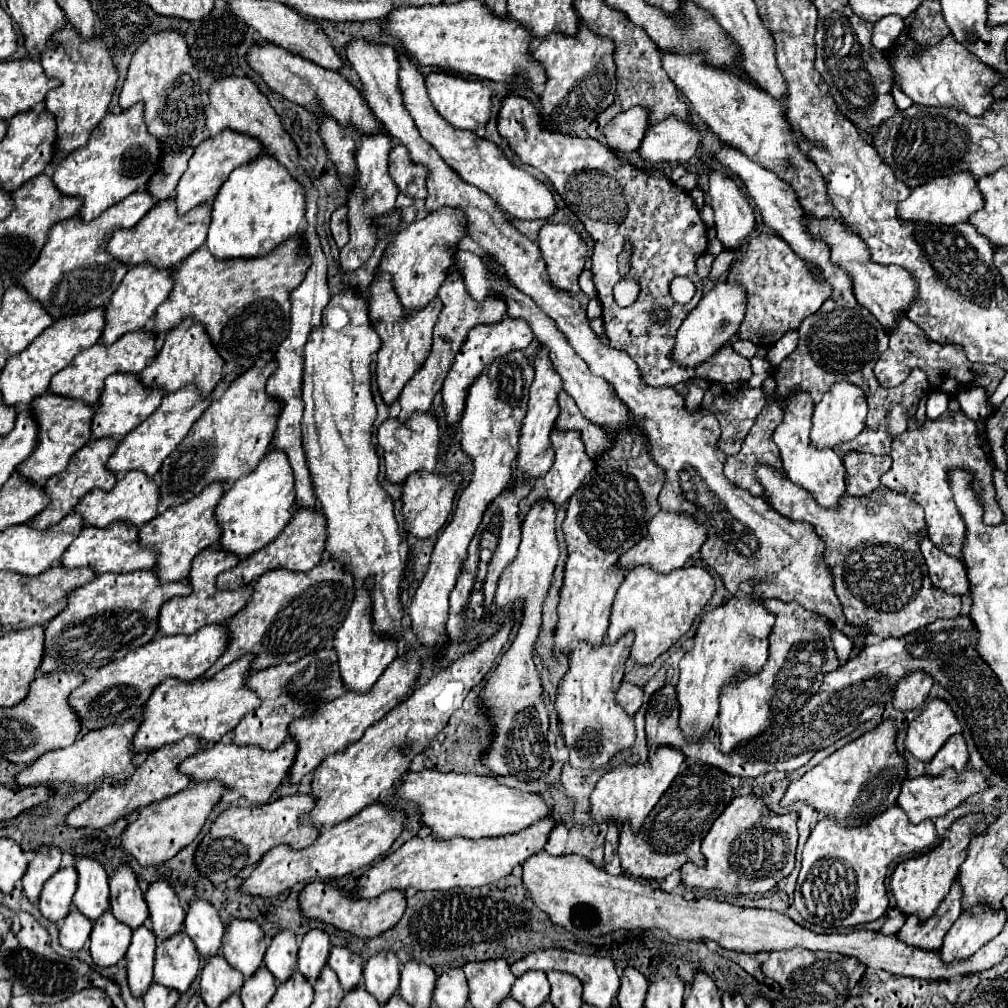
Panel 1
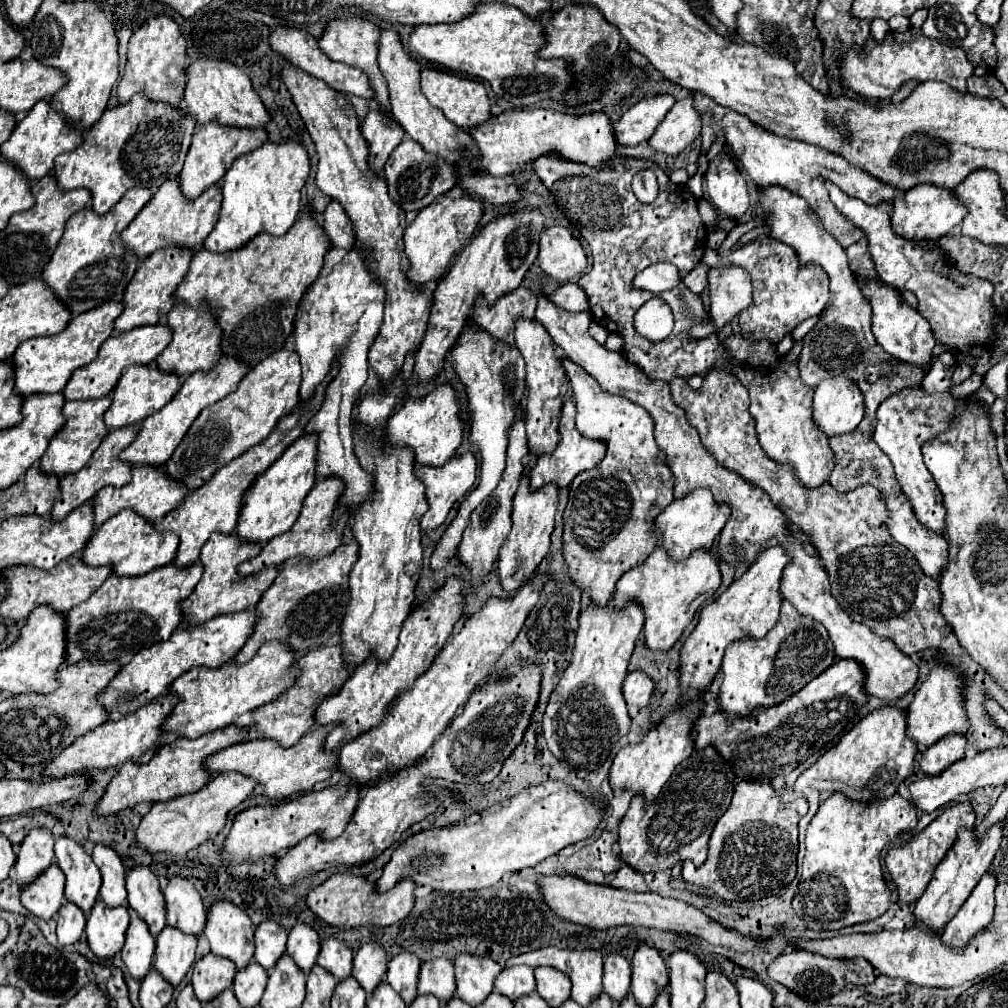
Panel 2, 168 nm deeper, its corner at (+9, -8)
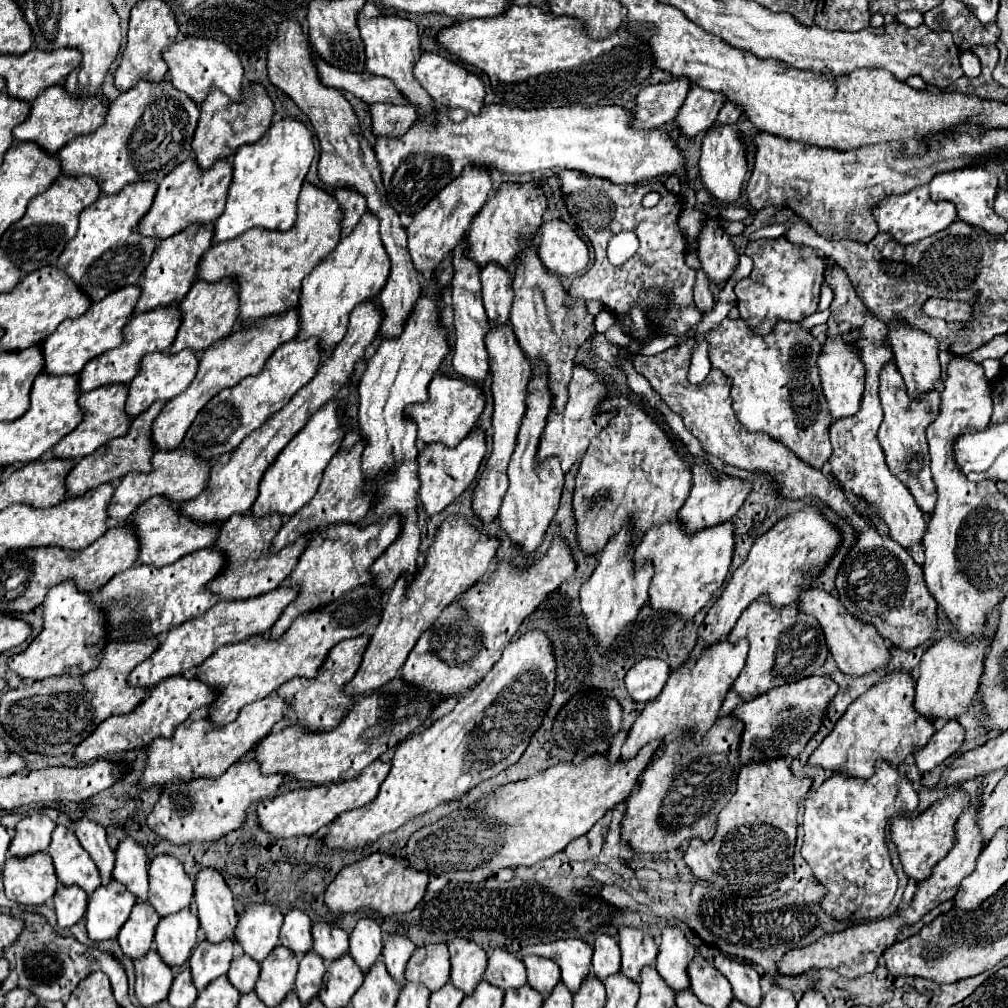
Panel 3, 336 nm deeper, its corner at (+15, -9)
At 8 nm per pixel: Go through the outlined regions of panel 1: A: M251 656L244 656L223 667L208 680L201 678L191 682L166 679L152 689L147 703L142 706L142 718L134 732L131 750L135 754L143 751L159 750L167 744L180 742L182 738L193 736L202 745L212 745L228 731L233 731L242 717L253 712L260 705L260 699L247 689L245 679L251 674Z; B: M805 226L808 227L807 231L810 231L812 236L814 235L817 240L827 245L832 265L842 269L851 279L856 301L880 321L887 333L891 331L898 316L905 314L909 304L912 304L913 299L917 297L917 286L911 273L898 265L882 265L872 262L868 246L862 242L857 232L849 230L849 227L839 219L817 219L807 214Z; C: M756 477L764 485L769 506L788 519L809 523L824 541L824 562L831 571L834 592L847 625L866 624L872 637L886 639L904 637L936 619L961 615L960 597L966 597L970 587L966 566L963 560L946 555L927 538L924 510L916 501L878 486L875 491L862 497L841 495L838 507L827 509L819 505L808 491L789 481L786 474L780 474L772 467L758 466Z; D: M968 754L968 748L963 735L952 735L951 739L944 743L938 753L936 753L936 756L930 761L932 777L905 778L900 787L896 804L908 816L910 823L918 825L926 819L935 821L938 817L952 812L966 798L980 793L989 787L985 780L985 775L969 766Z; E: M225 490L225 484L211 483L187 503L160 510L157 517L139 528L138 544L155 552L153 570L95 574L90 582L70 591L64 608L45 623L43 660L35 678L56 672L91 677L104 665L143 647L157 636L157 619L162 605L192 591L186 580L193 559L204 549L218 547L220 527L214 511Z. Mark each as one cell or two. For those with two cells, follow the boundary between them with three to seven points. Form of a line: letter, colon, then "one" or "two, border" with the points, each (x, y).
A: one
B: one
C: two, border (926, 538), (919, 542), (919, 550), (923, 556), (930, 581), (935, 586), (959, 597)
D: two, border (968, 766), (961, 771), (948, 768), (943, 773), (933, 776)
E: two, border (153, 569), (155, 577), (161, 583), (185, 581)

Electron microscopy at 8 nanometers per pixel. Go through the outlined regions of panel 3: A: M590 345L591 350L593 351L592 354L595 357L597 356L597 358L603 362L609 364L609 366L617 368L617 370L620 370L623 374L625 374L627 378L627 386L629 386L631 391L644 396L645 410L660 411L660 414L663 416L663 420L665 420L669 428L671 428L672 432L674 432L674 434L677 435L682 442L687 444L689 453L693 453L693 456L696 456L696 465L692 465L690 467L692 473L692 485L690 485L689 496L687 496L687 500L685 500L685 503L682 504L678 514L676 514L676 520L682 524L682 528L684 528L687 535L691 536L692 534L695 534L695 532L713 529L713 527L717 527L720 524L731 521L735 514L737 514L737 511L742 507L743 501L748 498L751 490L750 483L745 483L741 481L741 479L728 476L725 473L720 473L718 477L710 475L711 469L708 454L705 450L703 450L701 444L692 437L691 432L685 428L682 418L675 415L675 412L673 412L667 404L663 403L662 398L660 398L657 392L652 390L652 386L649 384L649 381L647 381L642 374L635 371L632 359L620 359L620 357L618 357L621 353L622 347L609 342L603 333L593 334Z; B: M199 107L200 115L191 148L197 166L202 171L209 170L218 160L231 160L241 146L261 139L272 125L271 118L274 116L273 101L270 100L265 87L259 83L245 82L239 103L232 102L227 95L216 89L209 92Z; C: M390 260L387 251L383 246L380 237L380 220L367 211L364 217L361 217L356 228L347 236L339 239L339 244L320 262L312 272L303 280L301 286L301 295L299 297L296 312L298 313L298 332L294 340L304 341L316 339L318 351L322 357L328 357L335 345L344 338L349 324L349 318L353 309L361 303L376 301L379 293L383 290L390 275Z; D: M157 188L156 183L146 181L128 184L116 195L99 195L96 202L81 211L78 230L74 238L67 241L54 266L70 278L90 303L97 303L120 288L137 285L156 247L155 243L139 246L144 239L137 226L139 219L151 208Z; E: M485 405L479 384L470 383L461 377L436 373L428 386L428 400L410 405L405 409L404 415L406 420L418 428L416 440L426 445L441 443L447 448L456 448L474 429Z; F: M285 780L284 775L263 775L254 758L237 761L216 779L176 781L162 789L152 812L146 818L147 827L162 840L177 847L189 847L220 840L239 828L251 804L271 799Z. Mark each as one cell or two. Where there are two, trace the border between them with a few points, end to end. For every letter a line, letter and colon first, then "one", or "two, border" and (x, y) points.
A: one
B: one
C: one
D: one
E: one
F: one

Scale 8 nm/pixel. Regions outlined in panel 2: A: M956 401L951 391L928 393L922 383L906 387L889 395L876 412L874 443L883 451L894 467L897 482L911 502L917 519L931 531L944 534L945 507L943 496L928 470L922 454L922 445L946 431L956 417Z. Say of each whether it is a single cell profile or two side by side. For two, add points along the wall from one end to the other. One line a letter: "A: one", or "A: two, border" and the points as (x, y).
A: one

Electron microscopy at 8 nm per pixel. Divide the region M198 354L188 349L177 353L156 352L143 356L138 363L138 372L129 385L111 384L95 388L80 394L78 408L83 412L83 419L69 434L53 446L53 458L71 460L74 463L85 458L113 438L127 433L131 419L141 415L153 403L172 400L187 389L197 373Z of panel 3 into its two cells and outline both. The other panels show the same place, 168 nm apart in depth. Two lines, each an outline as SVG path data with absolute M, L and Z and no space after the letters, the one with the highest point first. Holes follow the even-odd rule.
M188 349L177 353L156 352L143 356L141 362L138 363L137 375L130 380L128 385L125 415L133 419L145 412L153 403L158 401L167 403L168 400L179 396L195 378L197 368L198 354Z
M111 384L81 393L77 399L77 405L83 412L83 419L77 428L63 436L62 440L53 446L53 458L71 460L76 463L80 458L89 456L109 440L126 434L131 423L131 418L124 413L127 389L126 384Z

